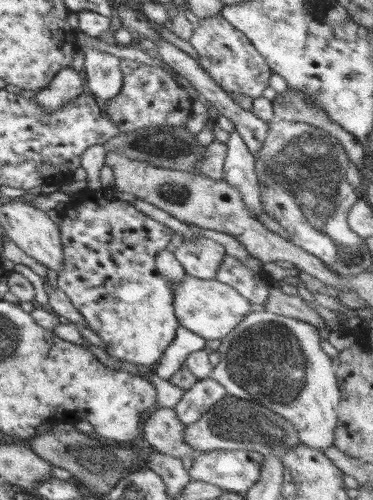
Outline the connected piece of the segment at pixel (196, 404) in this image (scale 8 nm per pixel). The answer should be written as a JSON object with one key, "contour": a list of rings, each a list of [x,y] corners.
{"contour":[[[212,378],[197,380],[183,392],[180,401],[173,406],[182,424],[198,421],[211,407],[227,396],[227,389]]]}

